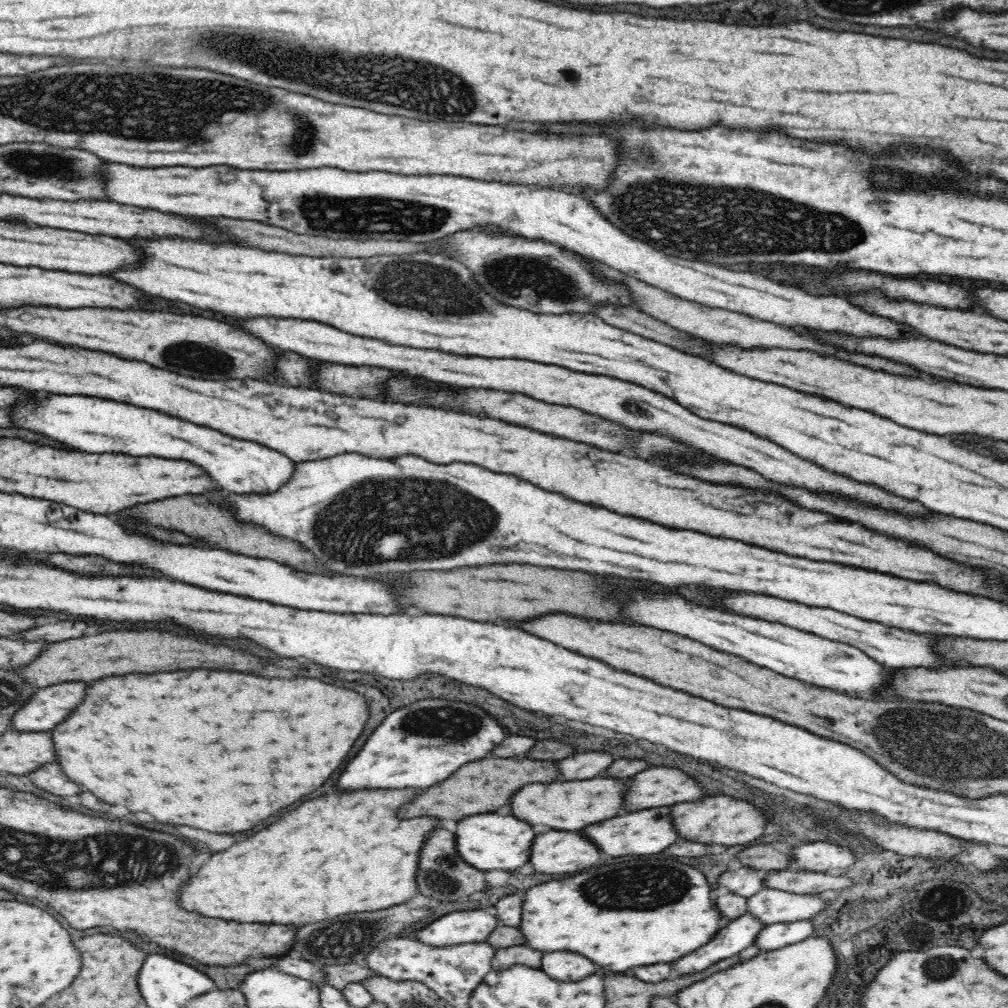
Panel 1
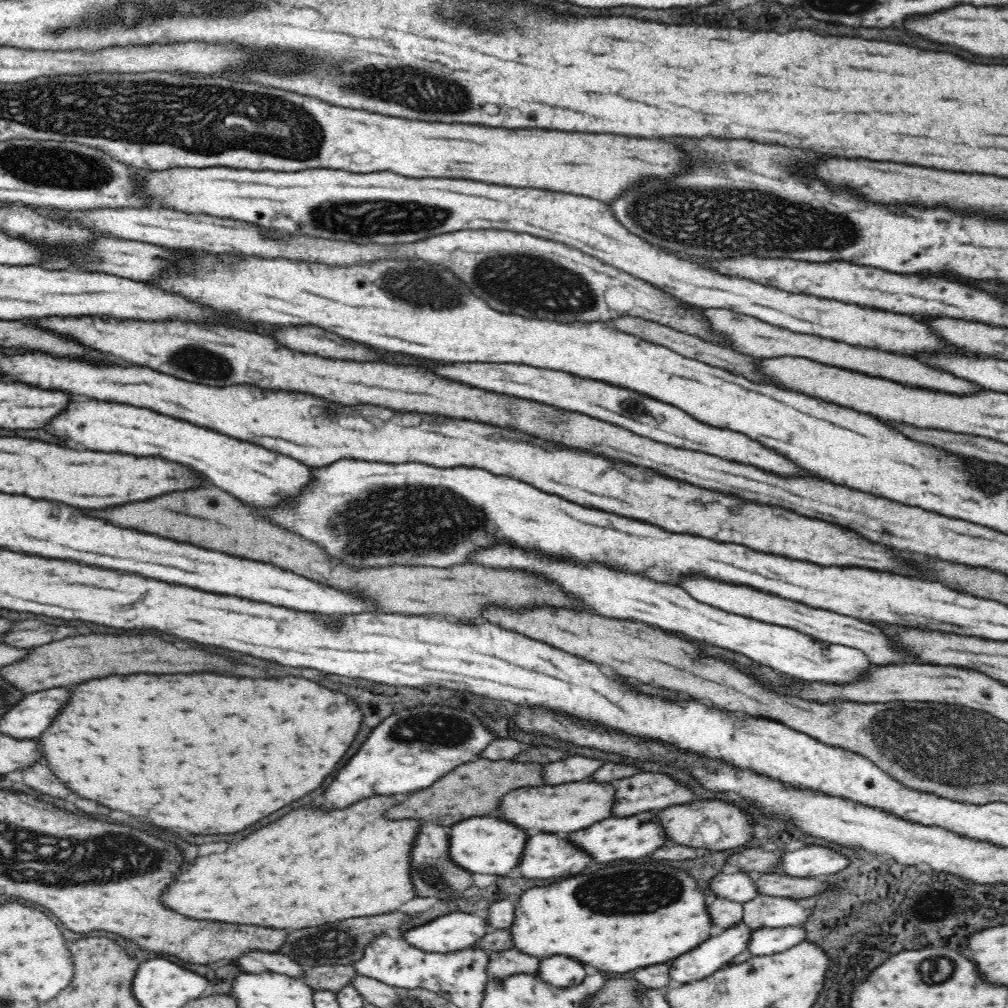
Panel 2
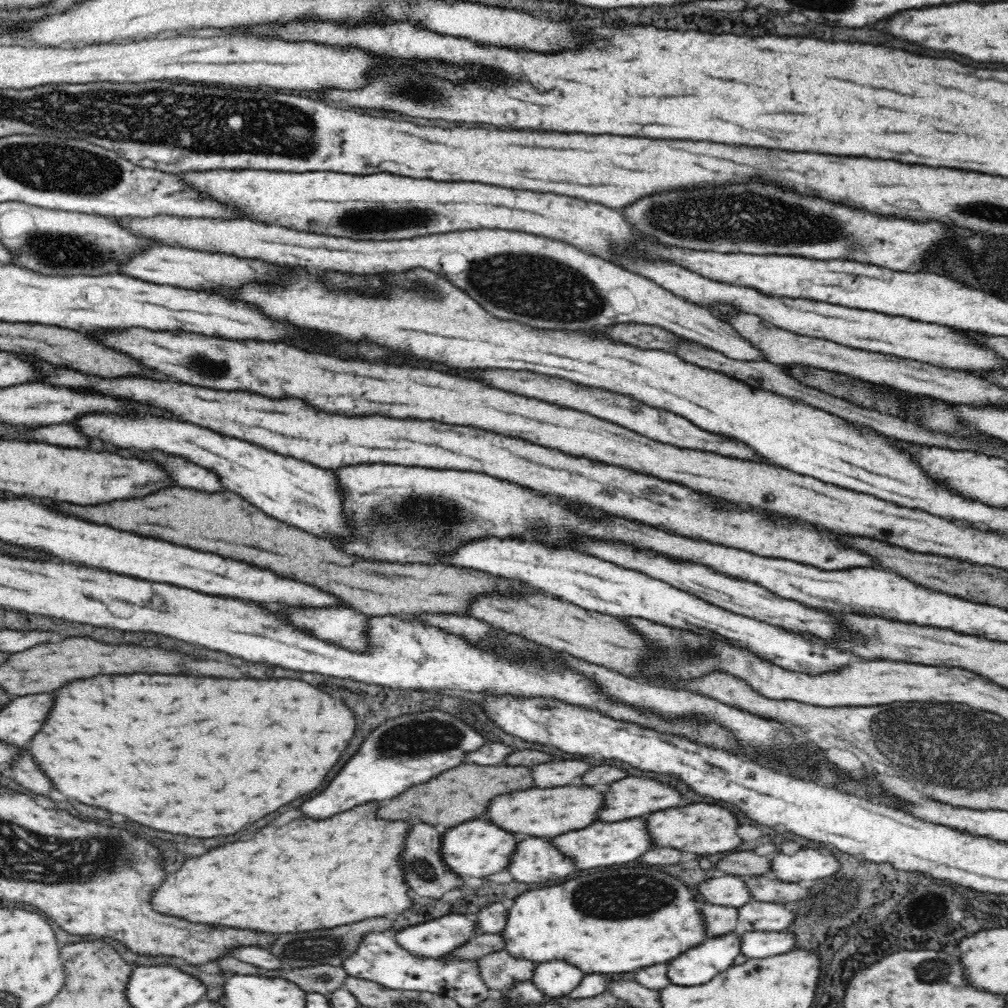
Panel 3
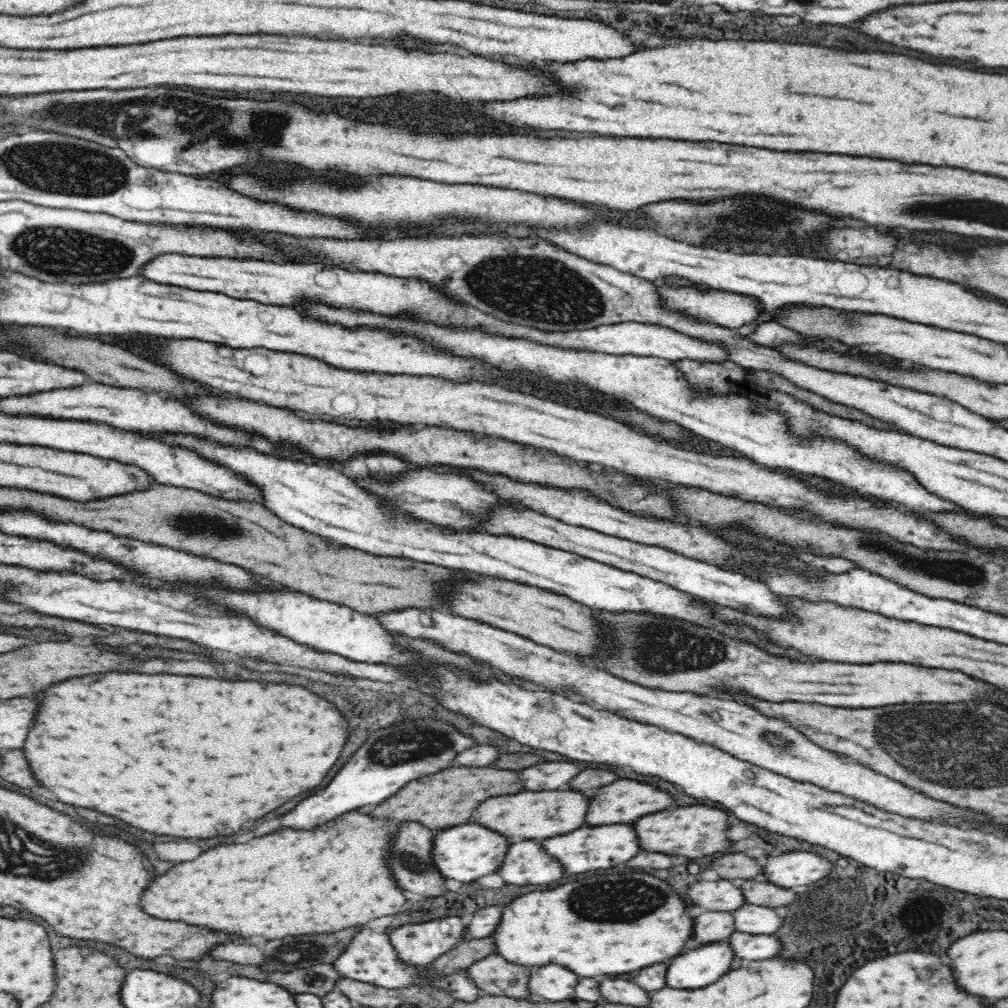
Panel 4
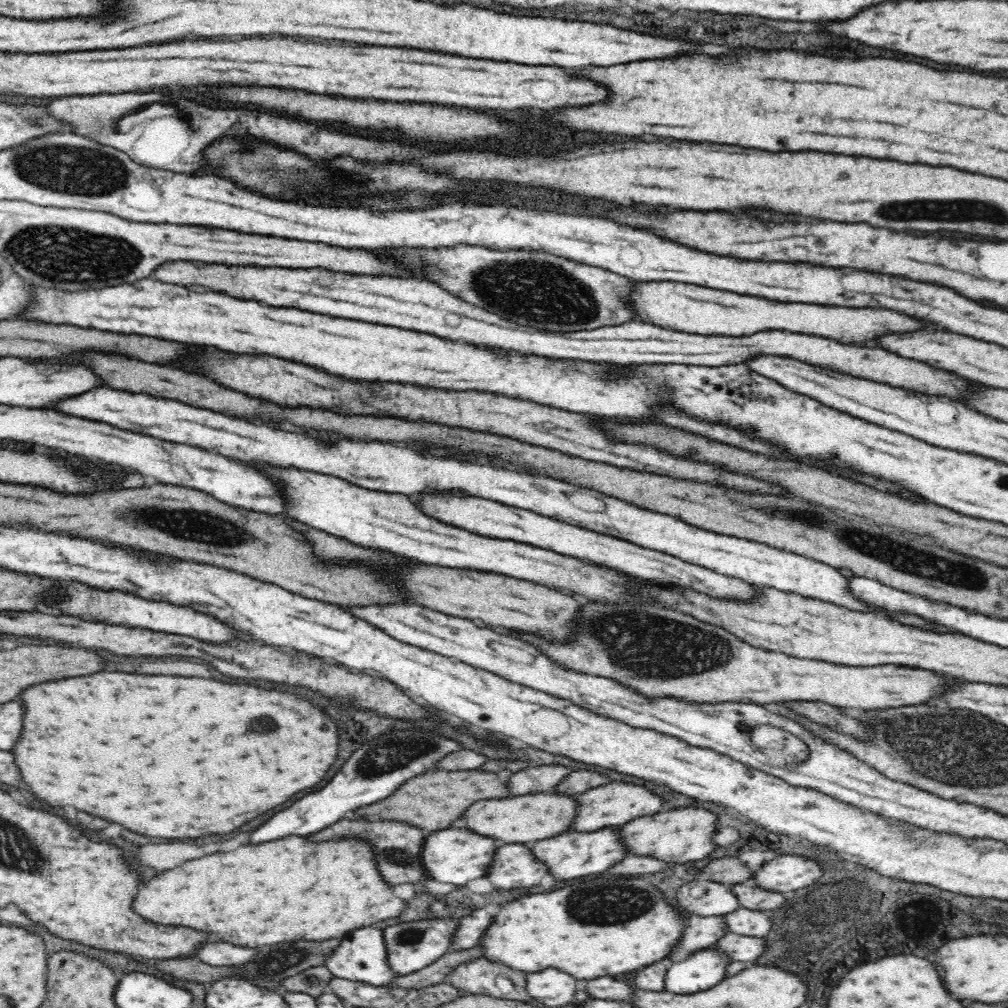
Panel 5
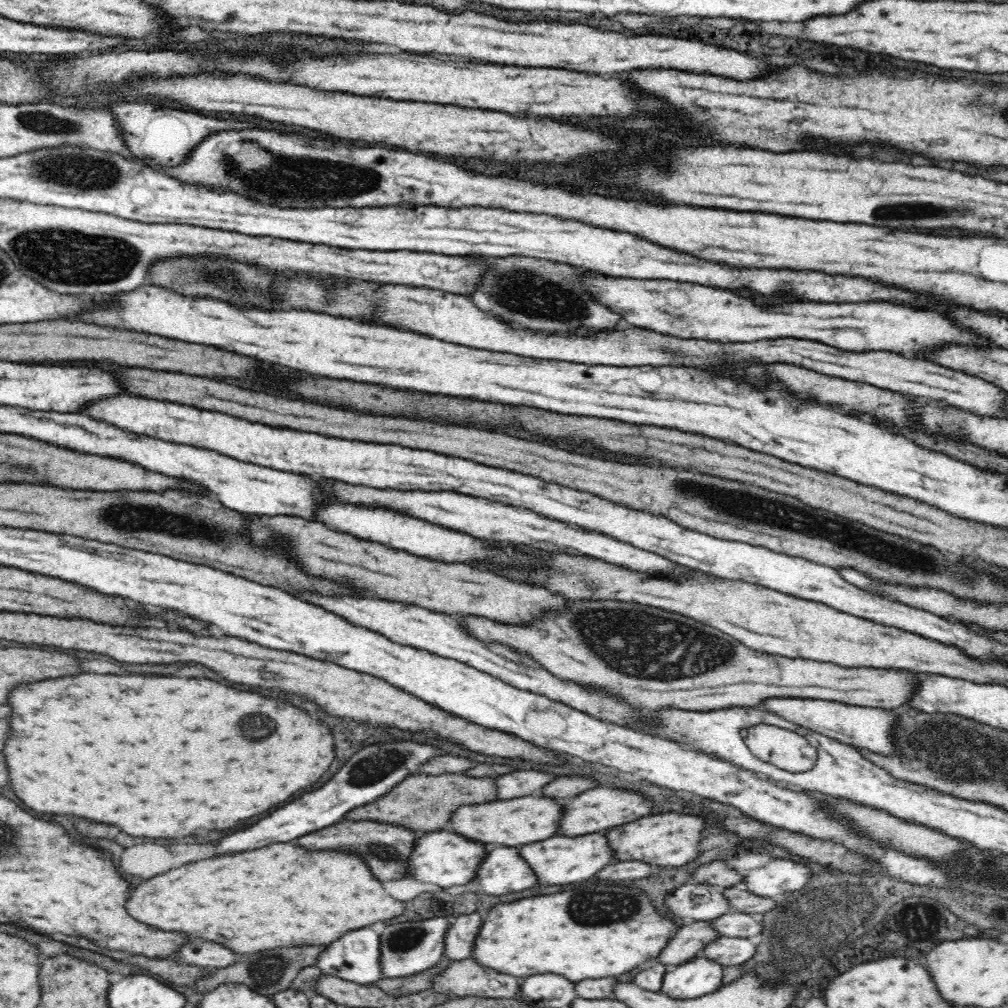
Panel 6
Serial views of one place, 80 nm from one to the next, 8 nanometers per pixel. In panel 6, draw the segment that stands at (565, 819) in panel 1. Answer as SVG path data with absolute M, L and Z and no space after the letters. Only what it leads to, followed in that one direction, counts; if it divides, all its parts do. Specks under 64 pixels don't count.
M514 798L514 800L496 800L488 804L476 806L460 806L456 814L452 814L450 824L456 834L472 838L480 844L500 844L500 846L522 846L530 842L538 842L556 834L558 820L562 816L562 806L552 798Z

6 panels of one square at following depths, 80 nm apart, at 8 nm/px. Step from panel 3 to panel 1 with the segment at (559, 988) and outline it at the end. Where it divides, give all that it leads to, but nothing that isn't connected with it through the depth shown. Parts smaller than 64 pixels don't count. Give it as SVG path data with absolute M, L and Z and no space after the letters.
M552 952L544 954L541 968L548 977L560 982L578 982L594 973L594 964L582 954Z

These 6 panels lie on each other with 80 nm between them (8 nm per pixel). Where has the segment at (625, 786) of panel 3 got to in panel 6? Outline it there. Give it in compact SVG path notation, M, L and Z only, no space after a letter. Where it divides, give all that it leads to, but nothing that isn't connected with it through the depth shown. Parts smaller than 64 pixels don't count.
M592 788L586 790L568 802L564 802L564 818L560 818L560 834L564 836L580 836L580 834L592 834L600 832L612 826L628 824L632 820L638 820L646 814L650 814L652 804L644 800L642 796L628 792L628 790L612 790L612 788Z

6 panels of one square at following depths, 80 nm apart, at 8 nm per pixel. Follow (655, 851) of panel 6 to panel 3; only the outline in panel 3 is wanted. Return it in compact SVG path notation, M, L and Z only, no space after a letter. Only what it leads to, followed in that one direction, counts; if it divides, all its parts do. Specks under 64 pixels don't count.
M690 804L684 808L660 810L648 816L646 828L656 846L676 848L676 850L682 850L682 853L692 852L699 857L727 852L743 842L736 833L738 828L736 816L730 810L714 806L714 804Z

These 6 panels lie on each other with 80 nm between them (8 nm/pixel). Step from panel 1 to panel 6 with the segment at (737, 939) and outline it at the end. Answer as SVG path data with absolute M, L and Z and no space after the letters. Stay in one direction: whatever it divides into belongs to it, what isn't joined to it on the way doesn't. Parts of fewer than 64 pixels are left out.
M696 956L668 969L661 992L674 999L695 999L721 987L722 965Z

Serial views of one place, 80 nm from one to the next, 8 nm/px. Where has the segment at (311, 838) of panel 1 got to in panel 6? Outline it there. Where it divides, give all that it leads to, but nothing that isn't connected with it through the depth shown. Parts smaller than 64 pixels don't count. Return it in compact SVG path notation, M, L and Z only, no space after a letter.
M270 844L260 850L198 860L166 874L154 876L134 888L126 902L128 914L138 922L160 930L202 936L208 942L222 944L236 954L254 954L288 946L322 946L338 940L348 930L358 930L400 916L405 903L394 900L368 872L368 866L344 852L308 852L294 844Z

